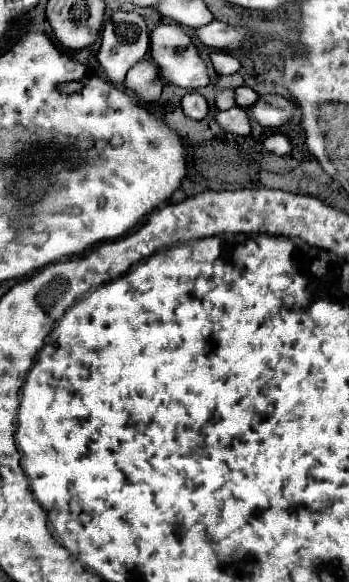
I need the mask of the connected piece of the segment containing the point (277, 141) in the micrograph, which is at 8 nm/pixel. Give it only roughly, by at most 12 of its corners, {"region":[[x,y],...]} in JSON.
{"region":[[285,134],[265,138],[263,148],[275,156],[291,152],[291,142]]}

